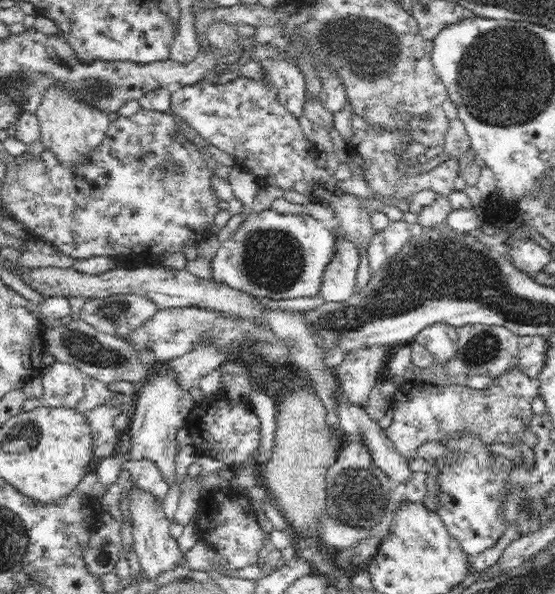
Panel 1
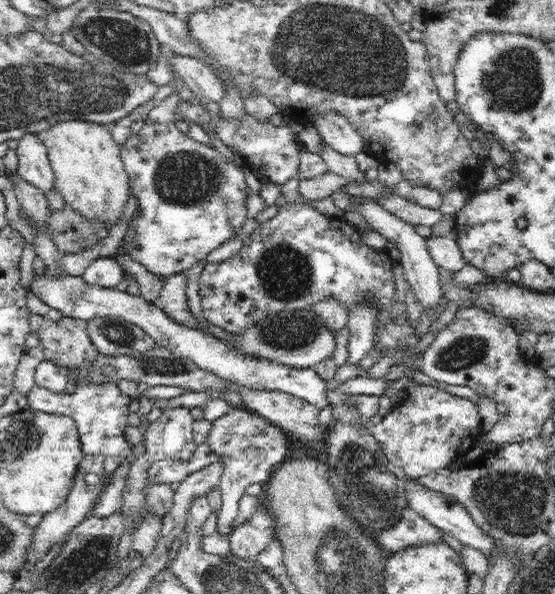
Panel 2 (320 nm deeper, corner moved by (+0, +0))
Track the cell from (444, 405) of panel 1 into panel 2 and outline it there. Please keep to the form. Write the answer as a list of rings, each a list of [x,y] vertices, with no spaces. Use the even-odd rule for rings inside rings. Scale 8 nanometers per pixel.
[[[414,384],[412,388],[404,390],[401,402],[393,406],[381,422],[372,426],[372,433],[382,445],[390,464],[402,468],[406,477],[418,479],[430,474],[430,471],[450,466],[455,459],[462,461],[472,450],[478,450],[484,435],[478,410],[478,403],[470,398],[461,398],[458,394],[451,394],[446,389],[437,389],[431,385]]]

